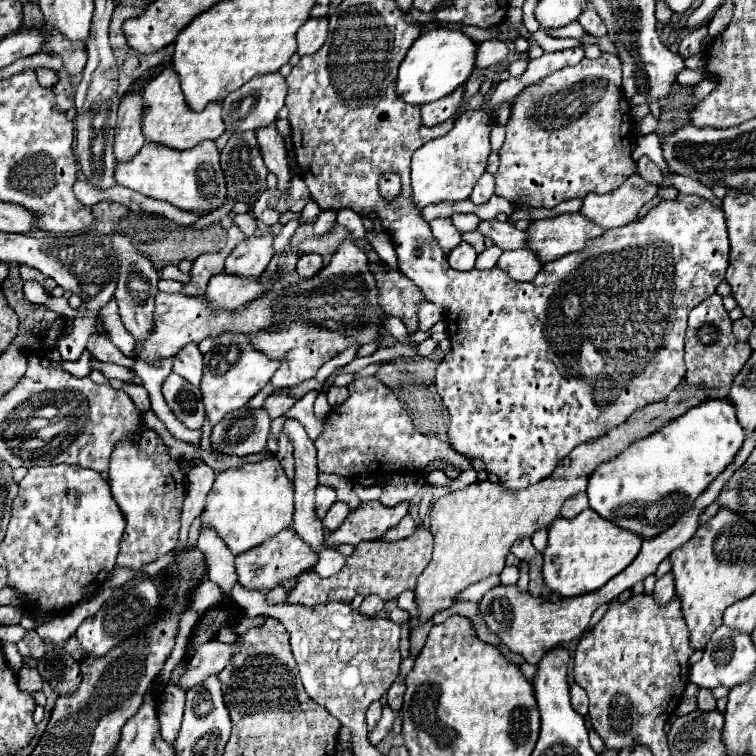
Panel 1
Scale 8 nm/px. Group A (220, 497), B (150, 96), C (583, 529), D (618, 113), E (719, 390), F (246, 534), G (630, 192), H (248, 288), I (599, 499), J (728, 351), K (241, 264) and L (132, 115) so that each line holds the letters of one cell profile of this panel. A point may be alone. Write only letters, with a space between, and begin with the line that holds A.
A F
B
C
D
E J
G
H
I
K
L

